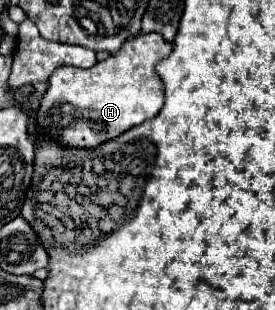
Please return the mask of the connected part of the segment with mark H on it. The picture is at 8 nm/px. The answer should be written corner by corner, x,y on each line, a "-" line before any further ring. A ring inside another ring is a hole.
141,33
129,41
111,57
95,63
91,69
59,67
49,77
49,89
43,95
41,109
37,113
37,125
51,137
69,147
95,147
125,133
129,127
141,125
153,119
163,107
163,83
155,73
155,63
171,53
173,45
161,37
161,33

